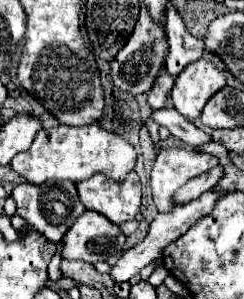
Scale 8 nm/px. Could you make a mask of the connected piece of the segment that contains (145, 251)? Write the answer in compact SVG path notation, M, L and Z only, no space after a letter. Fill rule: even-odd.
M204 192L204 196L200 196L200 200L192 200L192 202L184 204L184 206L180 206L180 208L172 208L172 212L166 212L166 214L158 214L158 216L154 218L154 222L150 224L148 236L146 236L140 244L128 248L128 250L118 258L118 262L110 268L108 274L112 276L112 280L116 280L116 282L126 282L126 280L130 280L134 274L140 274L140 270L142 270L144 266L148 266L152 260L156 260L156 258L162 256L162 250L164 250L172 240L180 238L196 220L200 220L200 216L206 216L206 214L214 208L214 204L216 204L218 198L220 198L218 192Z

